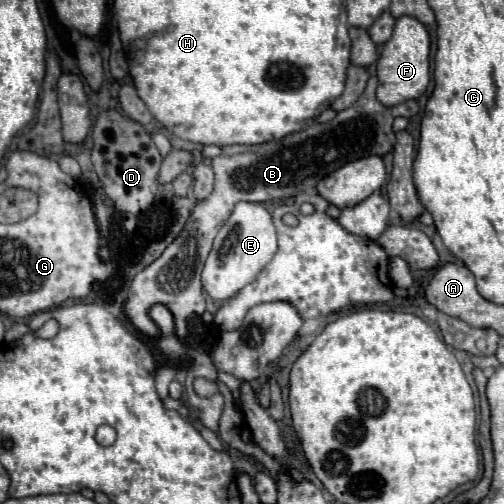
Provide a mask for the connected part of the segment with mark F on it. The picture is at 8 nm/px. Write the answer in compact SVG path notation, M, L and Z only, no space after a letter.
M400 16L396 20L394 34L378 58L378 82L376 96L384 106L396 106L426 92L430 82L430 34L420 20L412 16Z

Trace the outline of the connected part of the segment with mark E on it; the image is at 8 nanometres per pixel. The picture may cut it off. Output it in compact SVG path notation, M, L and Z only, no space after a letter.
M238 202L232 216L220 228L208 260L202 270L204 290L214 300L228 300L238 294L248 282L256 278L260 268L264 268L276 254L276 228L272 214L258 202Z

